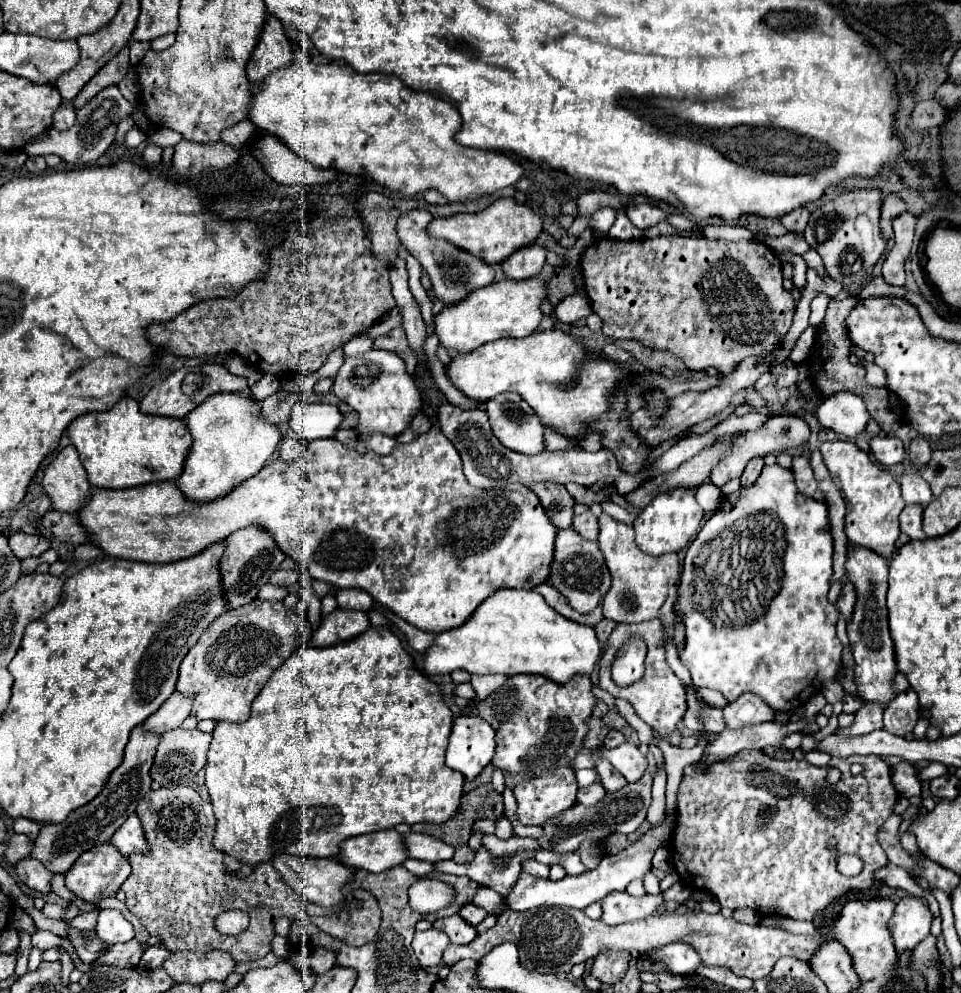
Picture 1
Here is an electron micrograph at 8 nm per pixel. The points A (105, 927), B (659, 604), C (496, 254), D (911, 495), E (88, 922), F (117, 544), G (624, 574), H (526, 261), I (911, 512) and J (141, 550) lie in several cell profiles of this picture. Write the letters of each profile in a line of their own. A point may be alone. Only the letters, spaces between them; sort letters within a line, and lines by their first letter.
A
B G
C
D
E
F J
H
I

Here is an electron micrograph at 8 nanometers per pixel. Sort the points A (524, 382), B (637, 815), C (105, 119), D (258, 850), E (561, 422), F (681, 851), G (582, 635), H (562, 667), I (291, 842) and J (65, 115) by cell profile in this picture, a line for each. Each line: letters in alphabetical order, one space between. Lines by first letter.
A E
B
C
D I
F
G H
J

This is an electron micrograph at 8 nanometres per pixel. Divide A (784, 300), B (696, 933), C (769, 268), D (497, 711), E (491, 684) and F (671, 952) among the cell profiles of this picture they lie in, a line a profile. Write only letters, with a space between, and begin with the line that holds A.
A C
B
D
E
F

